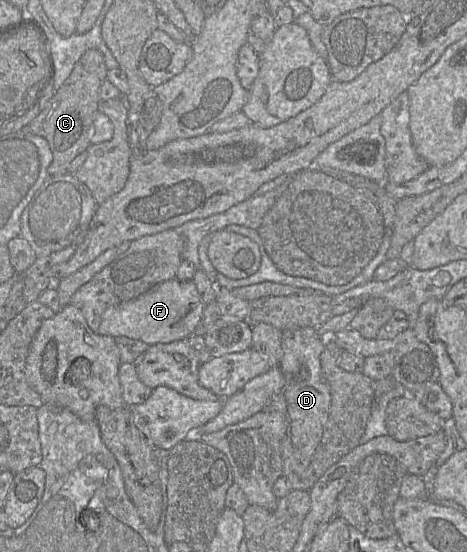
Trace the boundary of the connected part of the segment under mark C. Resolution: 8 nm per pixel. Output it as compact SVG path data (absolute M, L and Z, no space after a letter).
M97 49L86 50L75 63L69 77L55 91L53 97L39 115L21 131L29 132L46 139L53 159L49 166L50 176L68 173L71 161L91 145L91 127L94 115L99 111L99 90L106 79L108 68L103 54Z

